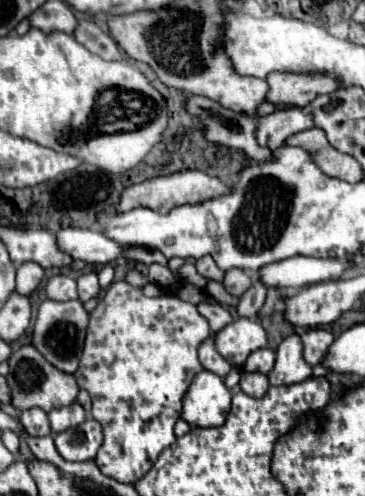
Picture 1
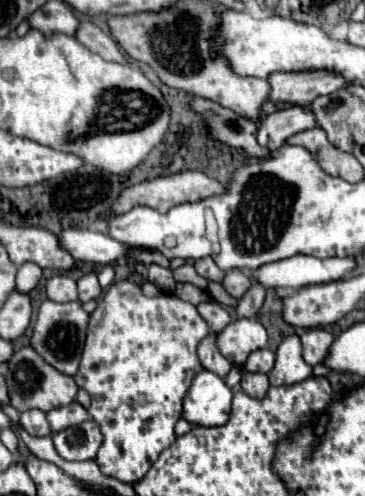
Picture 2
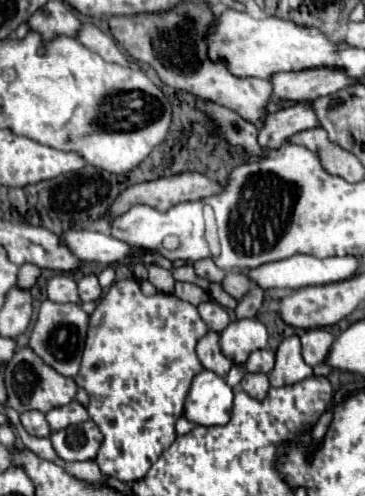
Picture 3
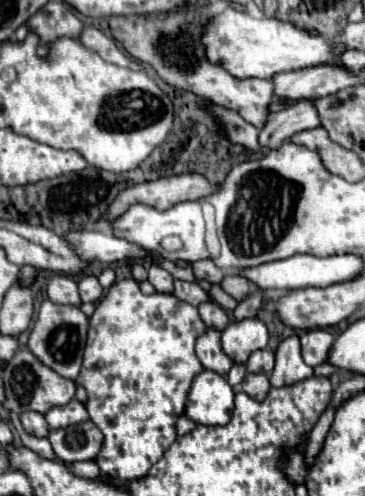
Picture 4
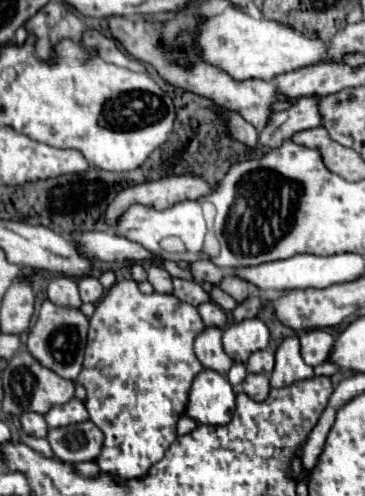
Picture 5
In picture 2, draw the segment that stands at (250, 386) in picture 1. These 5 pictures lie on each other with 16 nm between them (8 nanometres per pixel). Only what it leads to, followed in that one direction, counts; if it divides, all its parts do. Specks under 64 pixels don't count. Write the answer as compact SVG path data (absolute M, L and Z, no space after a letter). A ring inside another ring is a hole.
M244 372L242 376L242 382L240 382L242 390L252 396L252 398L258 398L262 400L270 388L270 382L268 382L268 376L266 374L250 374L250 372Z

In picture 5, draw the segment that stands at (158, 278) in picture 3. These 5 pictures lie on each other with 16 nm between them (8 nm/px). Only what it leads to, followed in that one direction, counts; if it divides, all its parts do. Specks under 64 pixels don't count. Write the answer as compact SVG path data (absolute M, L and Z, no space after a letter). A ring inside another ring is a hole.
M158 264L148 266L148 282L160 294L170 294L172 292L172 276Z

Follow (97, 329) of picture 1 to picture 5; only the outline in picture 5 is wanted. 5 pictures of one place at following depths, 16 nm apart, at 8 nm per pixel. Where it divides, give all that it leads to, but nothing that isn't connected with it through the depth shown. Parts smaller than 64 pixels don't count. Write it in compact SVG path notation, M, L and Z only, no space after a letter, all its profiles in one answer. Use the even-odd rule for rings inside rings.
M134 280L116 282L100 300L90 318L84 366L76 382L86 388L90 420L104 432L104 446L96 458L102 472L112 472L122 480L144 476L176 440L176 422L186 410L190 386L196 374L204 370L192 348L200 328L204 328L204 322L194 306L172 294L142 294Z

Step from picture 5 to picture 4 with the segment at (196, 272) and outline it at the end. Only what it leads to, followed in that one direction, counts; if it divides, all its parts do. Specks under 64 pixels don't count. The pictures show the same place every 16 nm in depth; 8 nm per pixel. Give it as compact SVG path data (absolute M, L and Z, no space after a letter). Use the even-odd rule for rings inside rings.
M198 260L192 264L192 270L194 270L194 276L196 280L208 280L210 284L220 284L220 280L224 278L224 270L218 268L212 260Z

